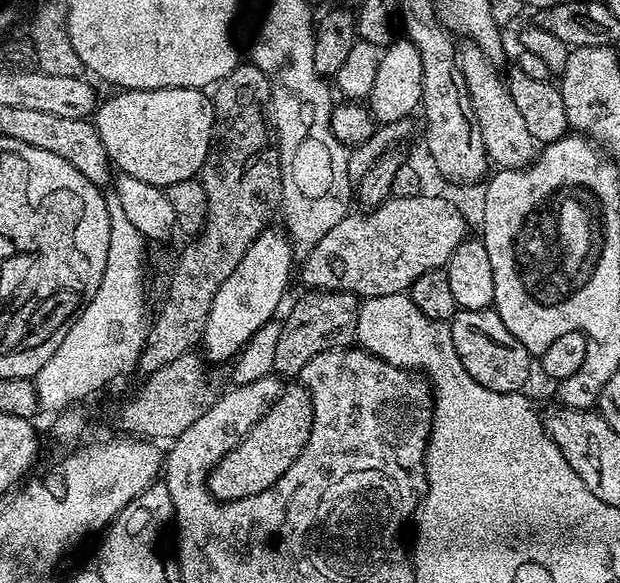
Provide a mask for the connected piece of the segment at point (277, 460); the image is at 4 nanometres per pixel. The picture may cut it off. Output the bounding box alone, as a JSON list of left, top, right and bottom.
[208,382,313,502]

